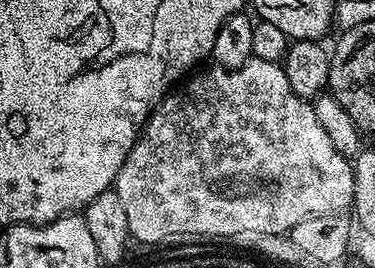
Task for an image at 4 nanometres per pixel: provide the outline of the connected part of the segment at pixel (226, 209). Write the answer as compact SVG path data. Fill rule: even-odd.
M252 57L243 64L243 68L224 70L222 66L216 64L210 67L210 70L205 70L202 74L194 73L184 84L166 93L149 115L141 133L137 135L127 160L123 160L123 168L119 168L115 189L127 216L127 228L130 235L136 241L138 238L141 242L165 242L168 238L223 240L219 238L233 238L236 234L252 236L269 232L289 233L295 228L295 224L299 224L299 220L334 213L341 202L340 196L337 195L341 186L336 182L336 178L344 170L346 173L347 160L342 154L335 152L335 148L331 148L331 140L328 139L327 132L323 132L323 127L319 125L319 120L315 117L312 101L299 97L291 88L285 75L284 65Z

